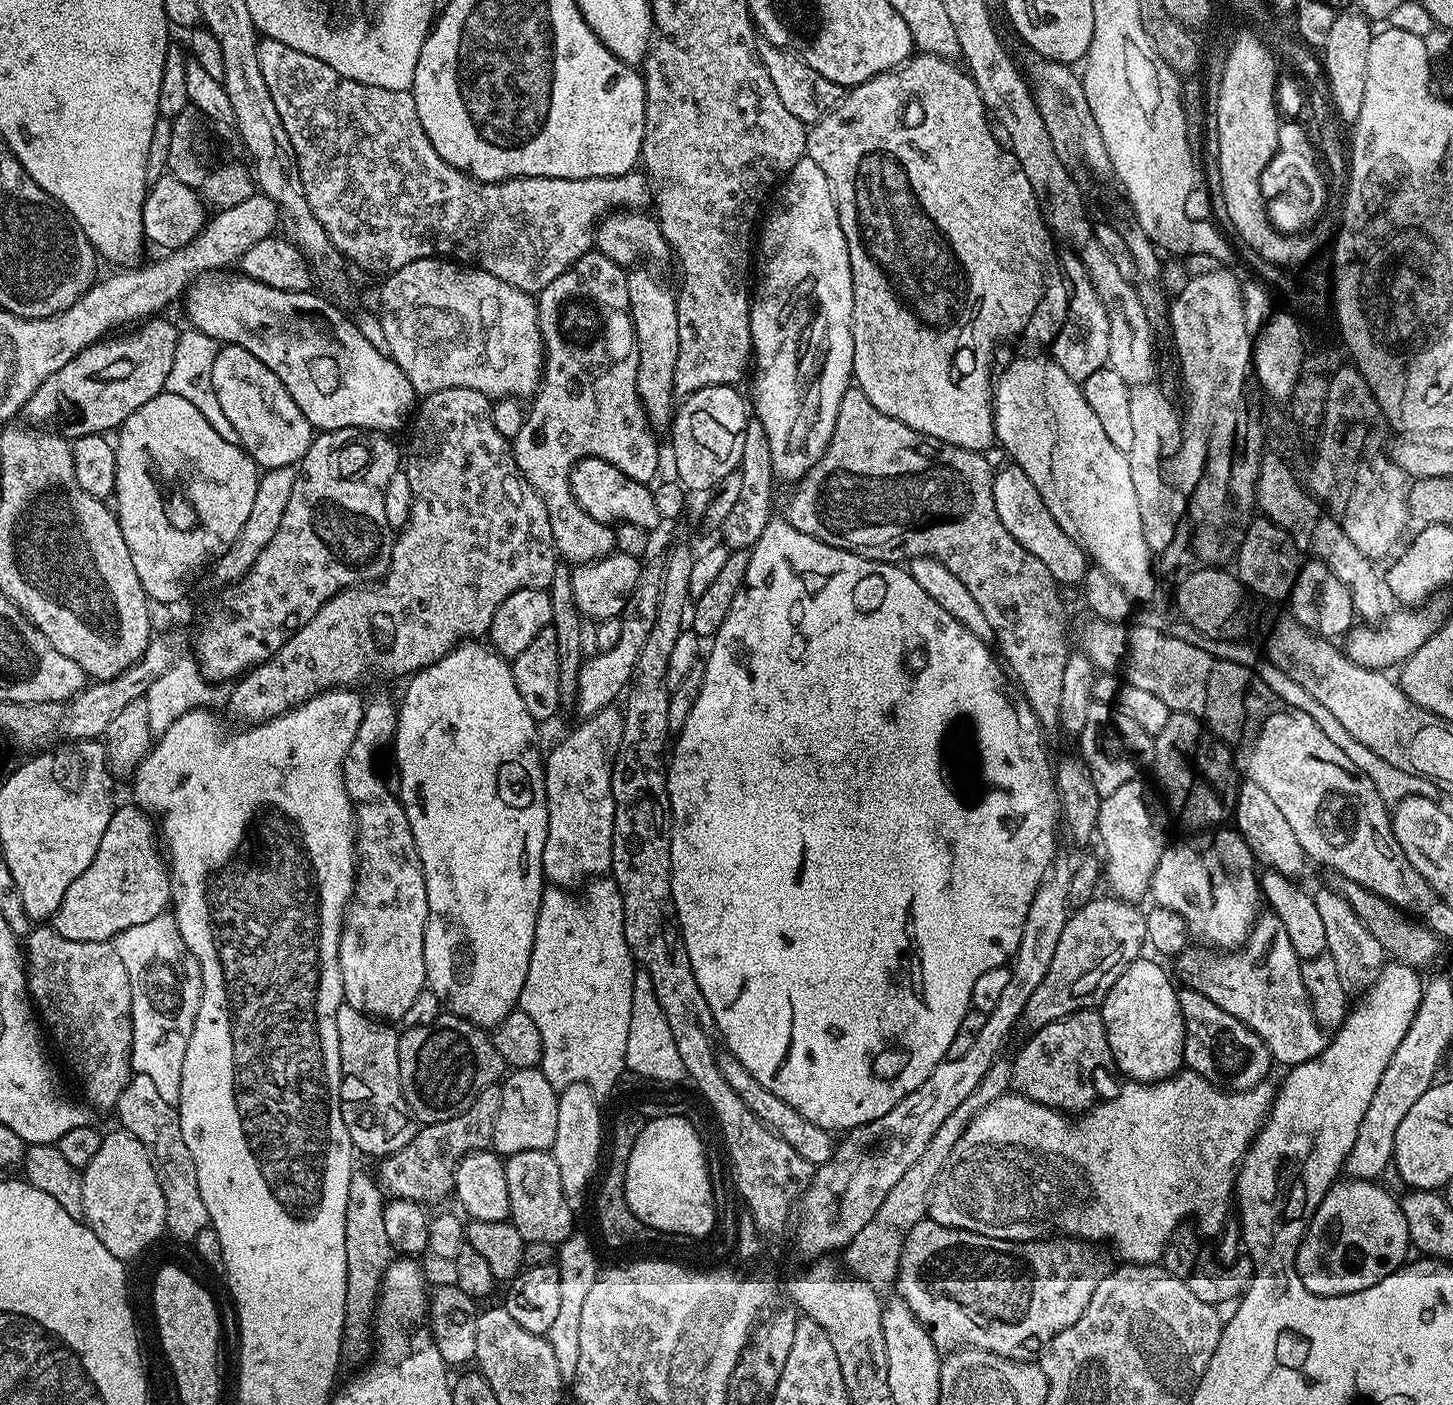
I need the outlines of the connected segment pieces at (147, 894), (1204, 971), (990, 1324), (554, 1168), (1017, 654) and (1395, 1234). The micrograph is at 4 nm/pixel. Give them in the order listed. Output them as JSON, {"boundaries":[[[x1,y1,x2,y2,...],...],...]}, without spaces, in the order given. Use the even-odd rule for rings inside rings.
{"boundaries":[[[117,807,113,811,110,826,106,826,106,834,102,834,102,842,98,842,98,854,94,854,94,862,90,862,90,866,86,866,86,870,82,870,74,882,70,882,70,890,66,890,62,906,58,906,52,915,51,927,62,938,70,938,74,942,112,942,122,930,130,930,130,926,139,926,142,922,150,922,150,918,165,915,167,908,164,907,167,904,169,907,174,896,174,880,161,849,160,852,156,849,158,828,153,817,143,808,131,807]],[[1268,910,1256,917,1256,925,1248,935,1248,941,1242,945,1242,950,1225,954,1223,951,1209,950,1204,946,1189,947,1175,957,1175,975,1184,979,1187,987,1198,990,1210,1002,1214,1002,1226,1014,1234,1014,1247,1028,1252,1028,1262,1042,1272,1051,1272,1059,1277,1065,1295,1066,1305,1064,1318,1058,1326,1047,1326,1032,1316,1021,1312,1009,1312,1001,1306,998,1302,974,1300,973,1300,955,1294,950,1290,937,1286,934,1286,926,1276,917,1276,913]],[[927,1218,919,1220,914,1226,914,1230,908,1232,906,1242,902,1246,900,1255,900,1269,894,1281,894,1288,897,1288,899,1299,910,1306,910,1310,918,1318,918,1322,928,1329,932,1336,934,1346,939,1348,941,1353,947,1354,956,1351,957,1348,981,1348,987,1352,996,1352,1000,1356,1005,1356,1011,1360,1031,1361,1032,1356,1048,1347,1048,1344,1062,1330,1074,1326,1078,1318,1082,1318,1082,1310,1090,1306,1090,1298,1098,1286,1102,1275,1104,1260,1095,1252,1091,1243,1085,1242,1079,1238,1041,1238,1039,1240,999,1240,998,1238,986,1238,982,1234,967,1232,961,1228,951,1228,942,1226,938,1222]],[[522,1150,518,1154,504,1160,506,1170,506,1186,510,1186,510,1222,522,1234,529,1244,550,1243,559,1246,574,1232,572,1227,572,1208,570,1198,562,1190,562,1174,558,1174,558,1162,552,1157,551,1151]],[[850,386,846,390,846,394,842,394,842,403,838,405,838,422,834,422,834,434,830,438,822,458,805,473,797,483,800,485,793,490,792,497,788,500,786,519,790,526,794,526,794,530,805,532,807,536,818,538,835,548,864,556,868,560,880,560,884,564,900,564,913,560,916,556,929,556,942,562,952,574,958,574,958,578,966,585,966,590,970,590,970,594,978,601,978,606,982,606,982,614,986,614,986,622,990,622,996,635,995,647,998,649,1011,679,1019,688,1020,693,1028,699,1034,714,1039,718,1041,729,1048,730,1052,727,1055,729,1059,725,1062,676,1066,671,1070,655,1068,632,1064,629,1064,600,1060,597,1062,588,1056,583,1054,574,1050,574,1050,570,1046,570,1046,565,1040,559,1034,558,1034,554,1030,554,1030,550,1026,550,1026,546,1022,546,1022,542,1018,542,1018,538,1014,538,1014,534,1010,534,1010,530,1006,530,1006,526,1002,526,1002,518,998,518,998,510,994,510,994,490,992,489,994,468,993,465,988,465,988,458,985,453,966,450,962,446,954,446,950,442,930,438,926,434,882,414,872,405,870,398,866,398,866,394,862,394,860,388]],[[1344,1178,1322,1198,1296,1255,1296,1269,1306,1290,1319,1296,1361,1292,1394,1274,1409,1259,1410,1241,1401,1201,1382,1185,1375,1180]]]}

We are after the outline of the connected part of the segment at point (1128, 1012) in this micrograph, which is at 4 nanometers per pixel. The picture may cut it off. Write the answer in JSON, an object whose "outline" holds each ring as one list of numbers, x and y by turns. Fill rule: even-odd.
{"outline":[[1147,958,1138,959,1120,975,1114,986,1110,986,1104,1003,1099,1005,1098,1011,1106,1026,1107,1055,1128,1075,1129,1081,1154,1084,1157,1080,1169,1080,1184,1064,1184,1019,1180,1013,1177,985,1172,985,1173,977,1169,976,1162,965]]}

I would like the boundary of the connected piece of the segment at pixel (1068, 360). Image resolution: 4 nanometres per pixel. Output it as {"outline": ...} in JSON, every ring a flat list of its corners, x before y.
{"outline":[[1068,254,1068,257,1063,257,1062,271,1070,285,1068,317,1065,318,1060,332,1050,345,1050,355,1058,362,1058,366,1062,366,1062,370,1066,370,1066,374,1072,376,1073,380,1083,382,1087,376,1094,374,1094,370,1105,367,1108,363,1110,318,1079,256]]}

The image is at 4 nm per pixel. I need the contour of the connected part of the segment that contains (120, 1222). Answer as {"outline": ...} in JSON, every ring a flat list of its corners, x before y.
{"outline":[[115,1130,105,1135,94,1162,83,1169,82,1202,83,1219,92,1233,114,1254,131,1262,139,1252,144,1252,166,1232,166,1198,156,1177,156,1167,147,1150,130,1133]]}

